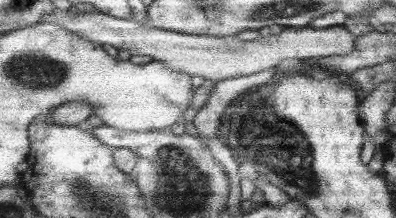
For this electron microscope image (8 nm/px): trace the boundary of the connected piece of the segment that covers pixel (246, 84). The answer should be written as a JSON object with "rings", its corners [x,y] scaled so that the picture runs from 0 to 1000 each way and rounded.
{"rings":[[[697,307],[677,317],[677,326],[662,326],[652,344],[596,353],[596,362],[571,362],[571,372],[545,381],[545,408],[530,427],[520,482],[495,518],[495,537],[480,573],[480,601],[490,601],[510,647],[525,647],[530,628],[545,628],[566,509],[586,472],[596,482],[601,436],[621,436],[631,408],[692,381],[692,344],[697,344]]]}

